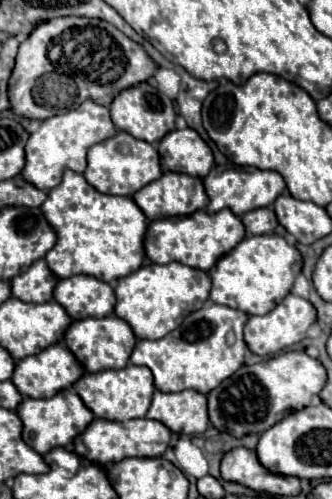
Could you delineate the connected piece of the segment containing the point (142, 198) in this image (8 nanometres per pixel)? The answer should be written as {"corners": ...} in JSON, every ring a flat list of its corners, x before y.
{"corners":[[163,172,159,180,143,186,131,198,147,220,187,216,207,208,207,194,203,194,201,178,175,172]]}

